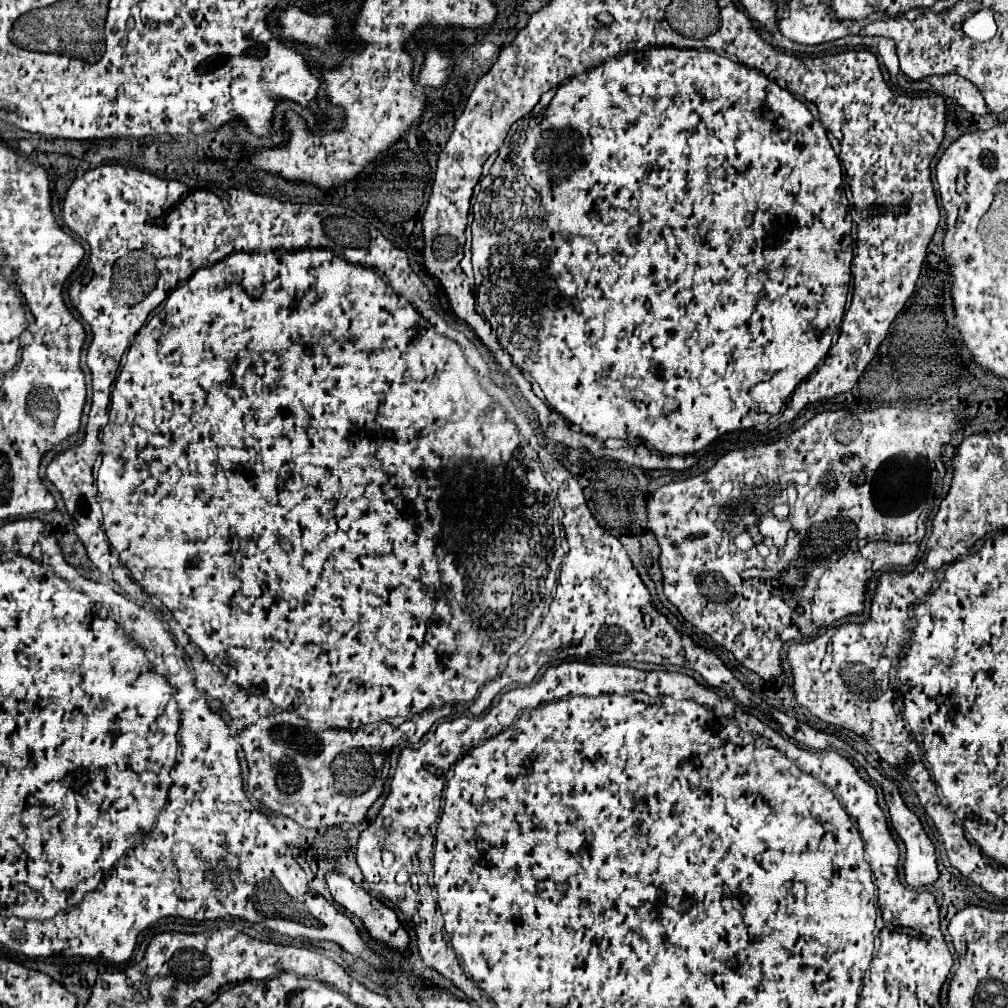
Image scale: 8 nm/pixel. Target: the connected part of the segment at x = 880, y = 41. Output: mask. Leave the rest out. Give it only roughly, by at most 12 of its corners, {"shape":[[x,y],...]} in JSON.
{"shape":[[872,37],[872,47],[884,65],[898,73],[898,57],[892,39]]}

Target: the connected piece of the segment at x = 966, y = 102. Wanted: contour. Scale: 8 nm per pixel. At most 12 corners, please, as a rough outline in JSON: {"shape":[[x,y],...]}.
{"shape":[[952,73],[934,75],[932,91],[970,113],[990,113],[976,85]]}

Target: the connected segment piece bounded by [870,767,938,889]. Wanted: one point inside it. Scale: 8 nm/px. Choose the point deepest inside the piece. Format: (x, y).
(920, 869)

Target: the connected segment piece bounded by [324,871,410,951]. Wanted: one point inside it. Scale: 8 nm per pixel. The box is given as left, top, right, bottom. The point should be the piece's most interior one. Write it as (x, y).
(382, 924)

